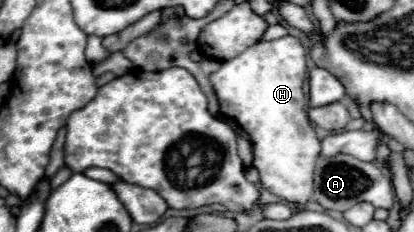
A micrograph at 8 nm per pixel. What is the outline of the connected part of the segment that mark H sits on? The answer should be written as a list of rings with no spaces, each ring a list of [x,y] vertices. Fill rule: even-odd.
[[[285,36],[269,42],[265,40],[257,42],[239,56],[221,62],[219,70],[209,74],[209,82],[219,98],[221,114],[225,118],[235,118],[239,126],[251,136],[253,154],[255,154],[253,166],[261,174],[263,188],[295,204],[305,204],[313,198],[313,168],[321,152],[321,144],[315,136],[315,130],[305,110],[305,94],[303,94],[305,76],[307,76],[307,52],[301,46],[301,42],[293,36]]]

